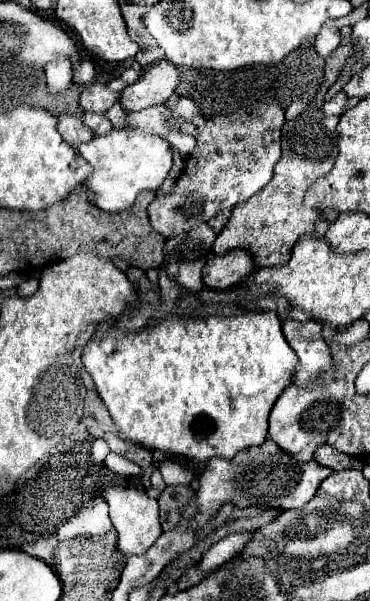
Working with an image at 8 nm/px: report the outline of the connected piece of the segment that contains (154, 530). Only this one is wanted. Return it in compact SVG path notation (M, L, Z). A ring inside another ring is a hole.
M108 486L104 490L104 498L110 504L112 524L118 530L118 550L126 556L144 554L162 534L158 518L158 502L150 498L145 490L120 486Z

